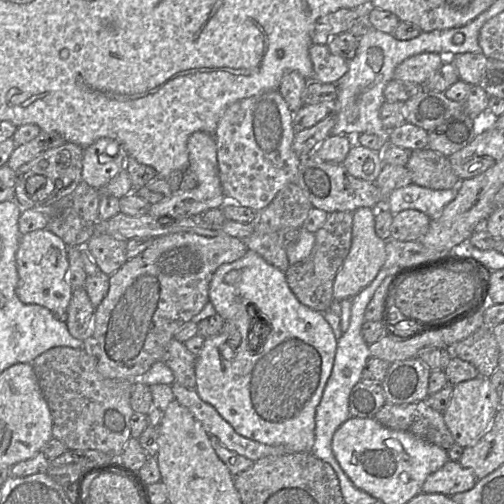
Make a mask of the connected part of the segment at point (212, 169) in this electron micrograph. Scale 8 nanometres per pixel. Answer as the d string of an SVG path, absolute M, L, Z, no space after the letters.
M202 131L194 132L188 138L187 149L189 154L188 169L196 175L197 186L191 190L174 191L170 197L152 204L148 214L155 219L162 217L172 219L193 217L207 210L222 207L225 204L225 197L219 177L217 147L214 137Z

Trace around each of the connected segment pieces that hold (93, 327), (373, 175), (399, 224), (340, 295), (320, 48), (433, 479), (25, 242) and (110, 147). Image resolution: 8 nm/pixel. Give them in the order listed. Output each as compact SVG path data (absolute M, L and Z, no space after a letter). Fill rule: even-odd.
M180 232L154 238L146 250L109 275L108 293L95 308L83 349L92 357L98 371L109 379L138 381L153 364L162 361L175 333L209 303L209 285L217 268L242 258L248 250L241 239L226 233L208 237Z
M361 145L352 146L342 165L353 177L374 183L383 168L381 154Z
M403 210L394 214L390 238L403 242L421 241L429 229L430 222L431 218L421 211Z
M367 207L359 208L352 213L352 244L334 280L334 301L352 299L360 293L376 278L386 261L386 241L376 234L375 215L376 210Z
M312 44L309 56L314 70L312 81L336 83L348 71L349 60L332 54L327 44Z
M449 460L426 478L421 492L453 496L471 490L477 482L473 471L463 467L459 462Z
M48 228L23 234L16 252L19 281L16 287L18 298L26 304L44 306L53 313L66 312L73 288L68 282L68 246Z
M101 138L83 149L82 180L89 186L100 190L125 168L126 158L125 149L116 140Z

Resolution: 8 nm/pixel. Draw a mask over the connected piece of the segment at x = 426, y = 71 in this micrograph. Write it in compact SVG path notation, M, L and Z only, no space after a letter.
M425 52L405 59L394 70L393 79L423 84L444 64L440 54Z

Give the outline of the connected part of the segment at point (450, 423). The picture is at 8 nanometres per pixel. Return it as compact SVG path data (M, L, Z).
M477 377L453 386L453 393L443 417L455 444L465 448L475 445L489 429L500 409L500 393L489 378Z

